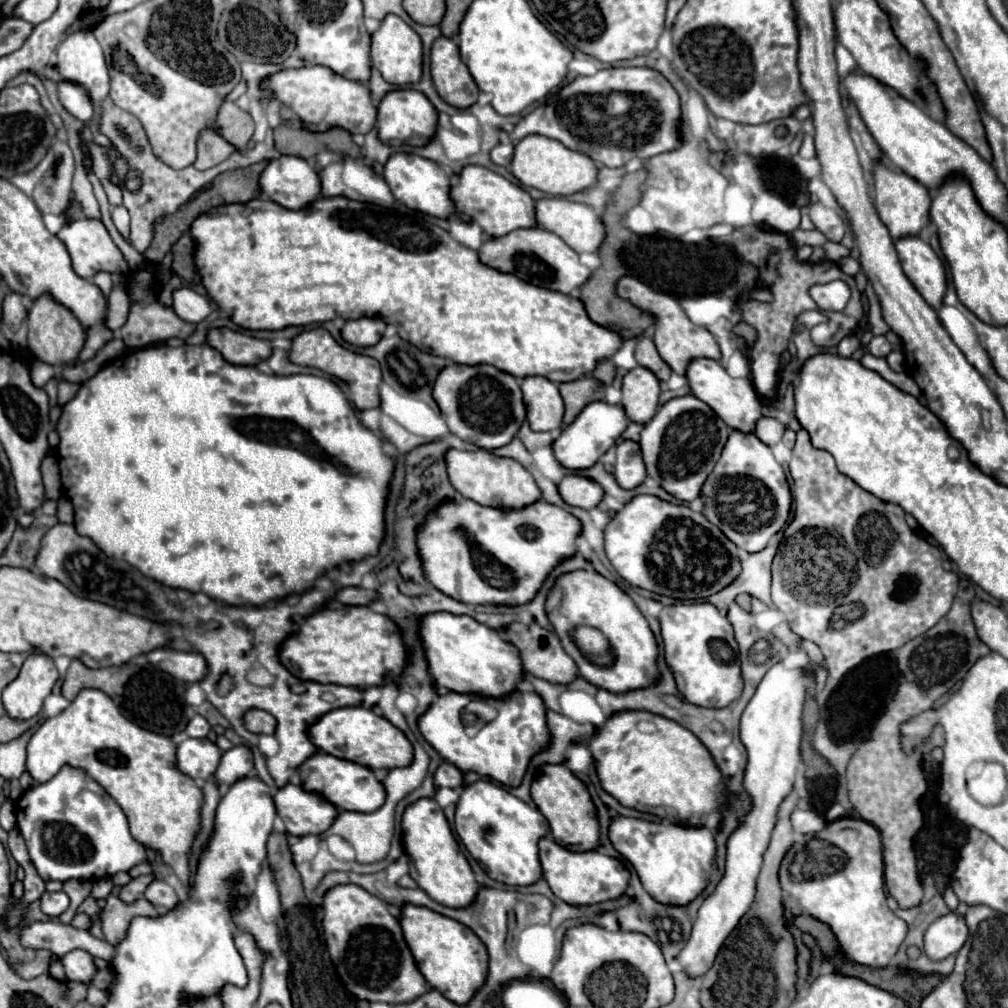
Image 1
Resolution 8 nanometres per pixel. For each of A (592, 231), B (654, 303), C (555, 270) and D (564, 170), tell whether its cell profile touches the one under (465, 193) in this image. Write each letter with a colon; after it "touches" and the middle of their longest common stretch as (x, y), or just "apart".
A: touches (535, 214)
B: apart
C: touches (512, 231)
D: touches (525, 187)

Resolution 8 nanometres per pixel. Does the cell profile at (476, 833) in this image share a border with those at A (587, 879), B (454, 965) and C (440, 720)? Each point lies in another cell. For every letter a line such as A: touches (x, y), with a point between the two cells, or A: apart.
A: touches (539, 854)
B: apart
C: touches (499, 783)

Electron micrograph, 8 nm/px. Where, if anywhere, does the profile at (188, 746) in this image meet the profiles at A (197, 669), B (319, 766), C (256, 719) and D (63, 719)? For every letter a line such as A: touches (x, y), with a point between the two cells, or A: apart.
A: apart
B: apart
C: apart
D: touches (178, 766)

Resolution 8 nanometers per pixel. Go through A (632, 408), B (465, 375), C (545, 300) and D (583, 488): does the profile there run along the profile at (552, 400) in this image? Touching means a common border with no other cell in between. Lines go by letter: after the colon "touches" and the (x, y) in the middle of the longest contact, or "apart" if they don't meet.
A: apart
B: touches (523, 400)
C: touches (541, 375)
D: apart

